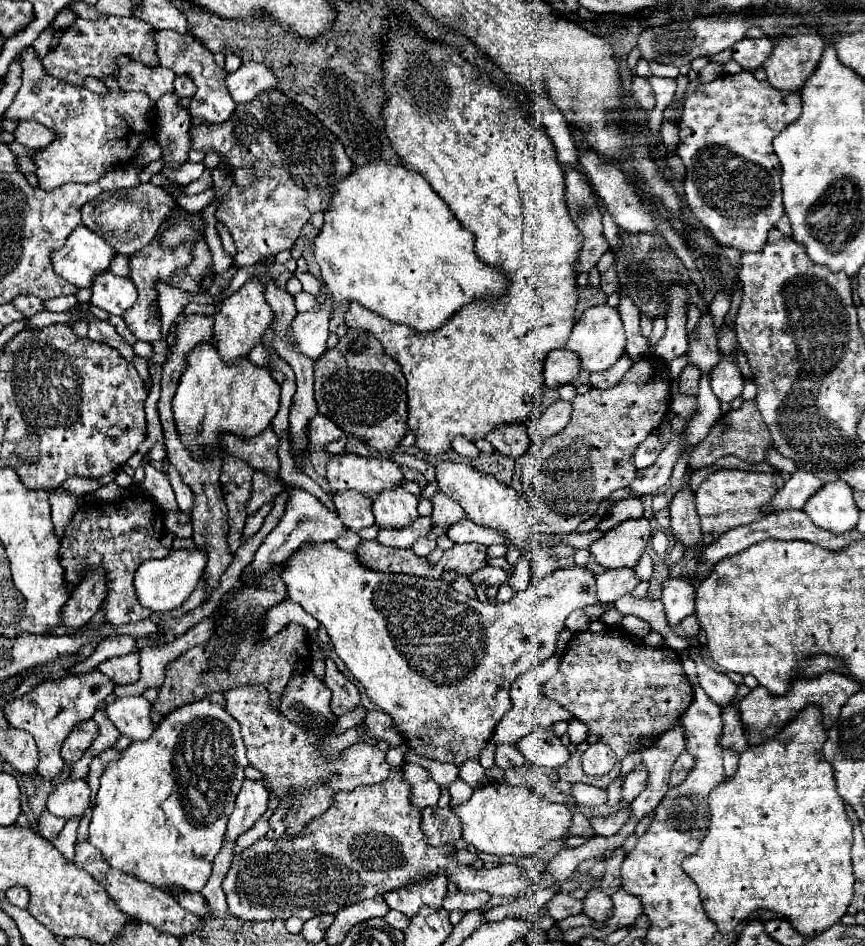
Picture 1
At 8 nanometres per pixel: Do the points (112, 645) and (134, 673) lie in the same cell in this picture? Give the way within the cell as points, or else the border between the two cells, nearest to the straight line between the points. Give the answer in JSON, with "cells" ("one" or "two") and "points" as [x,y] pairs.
{"cells":"two","points":[[96,669],[97,666],[100,665],[100,663],[103,663],[108,659],[114,657],[121,657],[122,655],[127,655],[128,653],[137,652]]}

